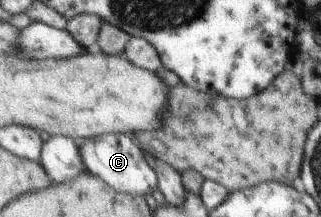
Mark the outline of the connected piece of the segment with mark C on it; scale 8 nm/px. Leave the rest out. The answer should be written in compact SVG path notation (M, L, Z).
M110 133L101 138L95 137L82 141L85 163L89 172L103 178L117 192L125 194L151 194L160 189L160 179L153 166L148 162L146 152L126 133Z

